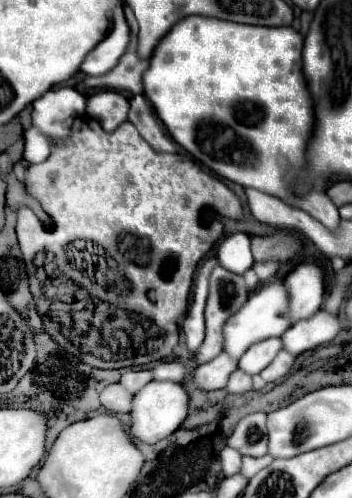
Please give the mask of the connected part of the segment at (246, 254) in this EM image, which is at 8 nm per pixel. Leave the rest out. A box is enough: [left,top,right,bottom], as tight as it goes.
[217,233,253,273]

